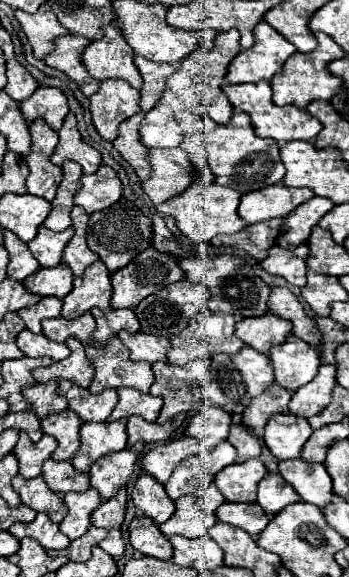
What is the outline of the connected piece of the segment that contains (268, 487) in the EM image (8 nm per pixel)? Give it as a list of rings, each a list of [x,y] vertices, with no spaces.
[[[267,474],[257,488],[257,504],[265,510],[265,514],[275,516],[279,510],[283,510],[289,504],[299,502],[295,490],[285,482],[279,474]]]

